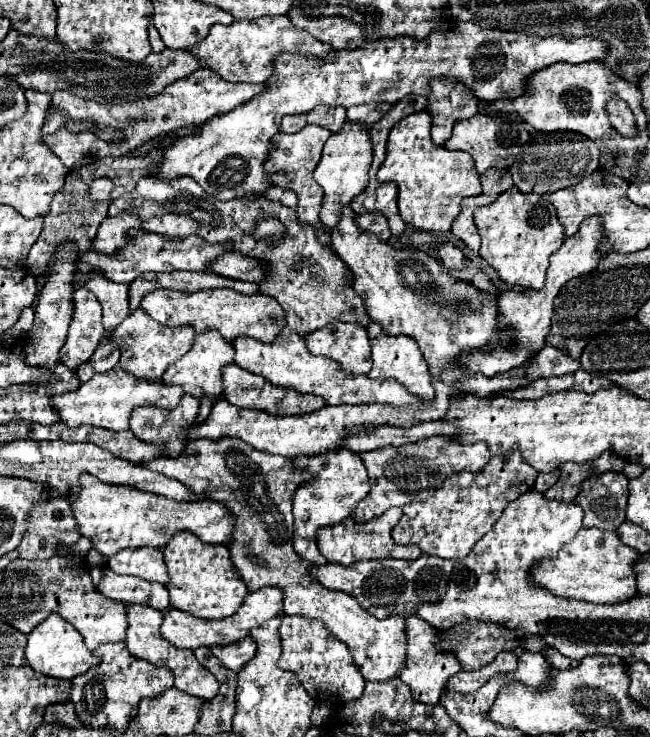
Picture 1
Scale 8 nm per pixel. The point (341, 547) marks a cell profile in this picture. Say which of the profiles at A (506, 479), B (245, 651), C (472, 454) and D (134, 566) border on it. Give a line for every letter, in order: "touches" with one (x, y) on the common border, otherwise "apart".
A: touches (399, 543)
B: apart
C: touches (374, 518)
D: apart

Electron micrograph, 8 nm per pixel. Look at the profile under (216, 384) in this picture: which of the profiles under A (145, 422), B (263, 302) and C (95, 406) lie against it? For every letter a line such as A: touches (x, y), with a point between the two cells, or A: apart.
A: touches (192, 395)
B: touches (218, 333)
C: touches (175, 385)

